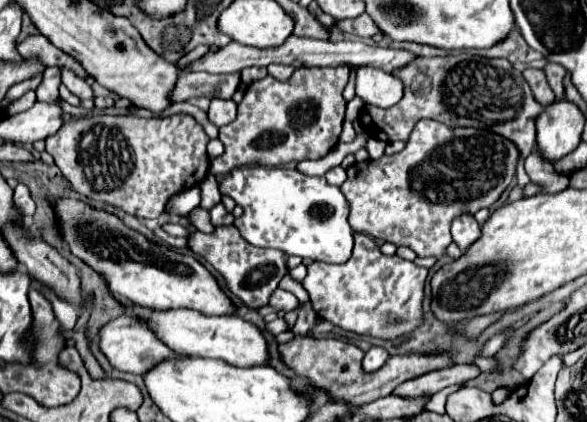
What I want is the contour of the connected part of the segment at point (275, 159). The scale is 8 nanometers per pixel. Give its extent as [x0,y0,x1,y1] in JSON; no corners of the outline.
[209,66,349,176]

